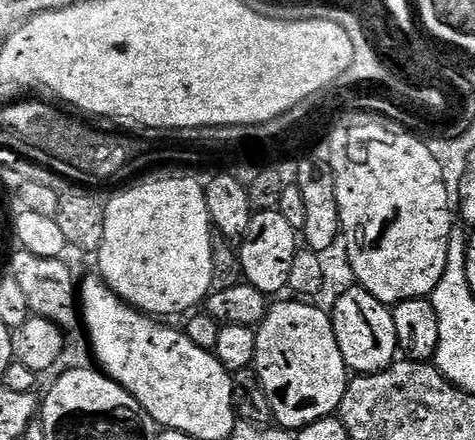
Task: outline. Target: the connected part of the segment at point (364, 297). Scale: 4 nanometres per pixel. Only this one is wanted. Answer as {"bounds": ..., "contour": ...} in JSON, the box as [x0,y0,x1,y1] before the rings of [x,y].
{"bounds":[331,286,398,374],"contour":[[[352,286],[331,307],[335,342],[343,354],[343,362],[350,373],[368,374],[390,368],[398,359],[395,318],[390,305],[363,286]]]}

